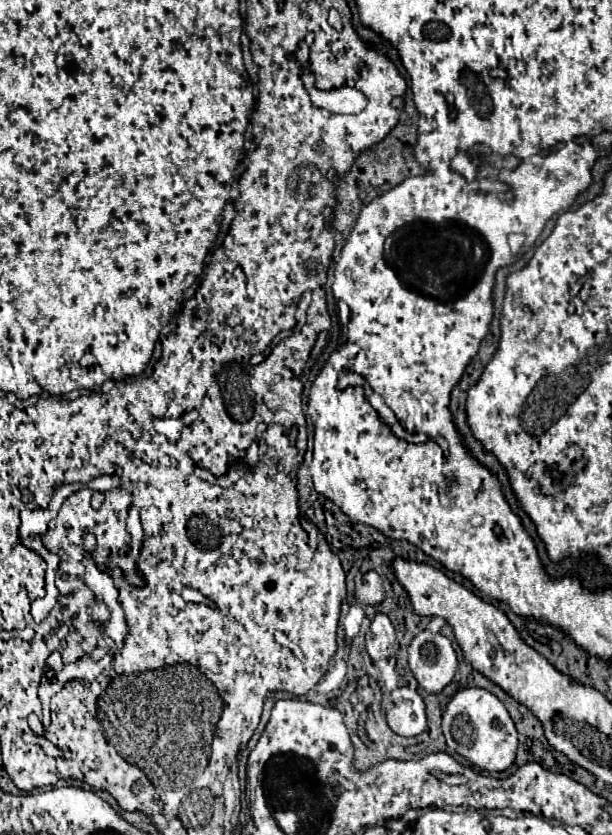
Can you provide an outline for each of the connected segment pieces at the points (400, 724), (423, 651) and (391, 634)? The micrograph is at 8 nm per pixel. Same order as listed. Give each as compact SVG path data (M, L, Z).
M397 688L391 692L385 704L385 716L389 728L399 736L417 736L425 732L425 702L413 688Z
M423 630L409 646L409 666L419 686L437 694L453 680L457 670L457 654L449 638Z
M377 614L367 632L367 652L373 660L395 656L395 628L387 614Z

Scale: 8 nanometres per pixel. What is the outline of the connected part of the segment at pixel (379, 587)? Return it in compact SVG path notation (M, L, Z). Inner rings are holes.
M371 570L363 576L363 584L357 588L357 600L361 604L375 606L385 598L383 580L379 574Z

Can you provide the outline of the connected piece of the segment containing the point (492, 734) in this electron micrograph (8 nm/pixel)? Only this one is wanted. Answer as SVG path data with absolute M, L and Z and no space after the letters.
M461 688L445 708L441 722L449 750L461 754L475 766L487 772L507 770L517 752L517 730L515 724L497 696L483 688Z

